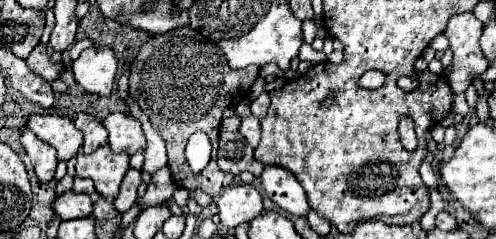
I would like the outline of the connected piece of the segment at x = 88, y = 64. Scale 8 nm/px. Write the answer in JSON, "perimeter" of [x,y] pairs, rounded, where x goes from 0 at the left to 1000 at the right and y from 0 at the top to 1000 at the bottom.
{"perimeter":[[[181,192],[149,259],[145,301],[153,343],[181,393],[222,402],[230,368],[238,251],[222,201]]]}

